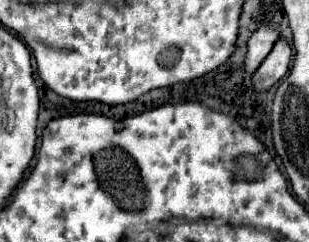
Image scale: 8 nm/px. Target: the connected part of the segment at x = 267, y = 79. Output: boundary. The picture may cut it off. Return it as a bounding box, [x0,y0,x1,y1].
[253,40,291,92]

